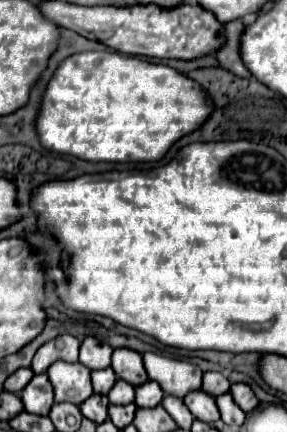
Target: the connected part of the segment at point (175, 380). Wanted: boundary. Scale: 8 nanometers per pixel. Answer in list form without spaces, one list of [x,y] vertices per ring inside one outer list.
[[[153,352],[143,354],[143,364],[149,380],[155,380],[165,394],[183,398],[185,394],[201,388],[201,368],[191,362],[171,360]]]

